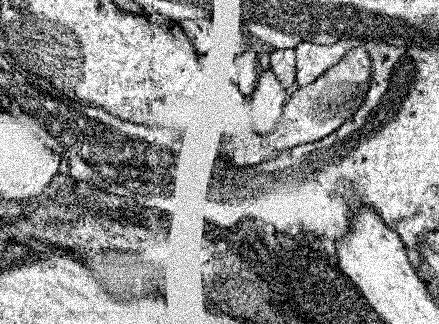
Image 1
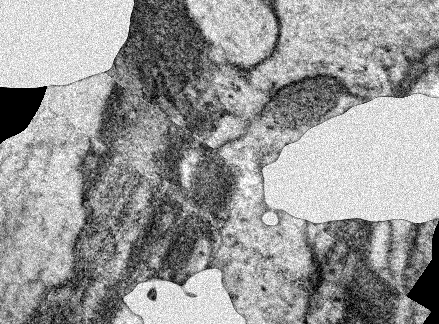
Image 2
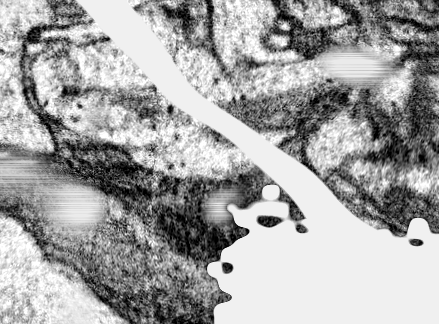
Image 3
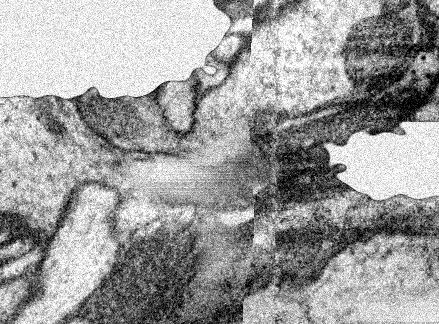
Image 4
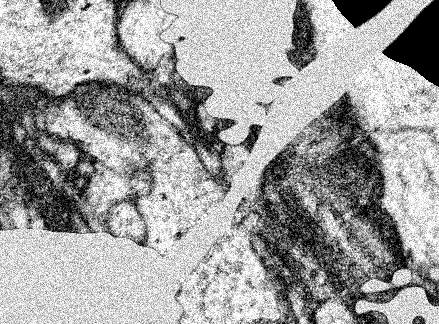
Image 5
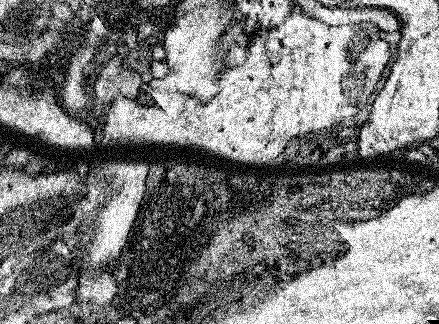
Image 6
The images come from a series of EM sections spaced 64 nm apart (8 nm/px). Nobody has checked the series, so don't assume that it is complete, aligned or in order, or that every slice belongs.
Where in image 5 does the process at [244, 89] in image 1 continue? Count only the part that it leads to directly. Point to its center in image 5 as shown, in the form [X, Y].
[127, 224]

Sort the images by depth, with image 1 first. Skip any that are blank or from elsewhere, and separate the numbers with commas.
1, 4, 2, 5, 6, 3

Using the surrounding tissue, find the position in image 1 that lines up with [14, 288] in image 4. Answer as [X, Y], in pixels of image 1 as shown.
[437, 281]

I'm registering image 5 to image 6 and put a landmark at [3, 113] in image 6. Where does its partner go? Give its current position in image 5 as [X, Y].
[4, 39]

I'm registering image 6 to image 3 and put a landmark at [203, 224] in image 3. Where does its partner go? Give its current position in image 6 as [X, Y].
[228, 185]

